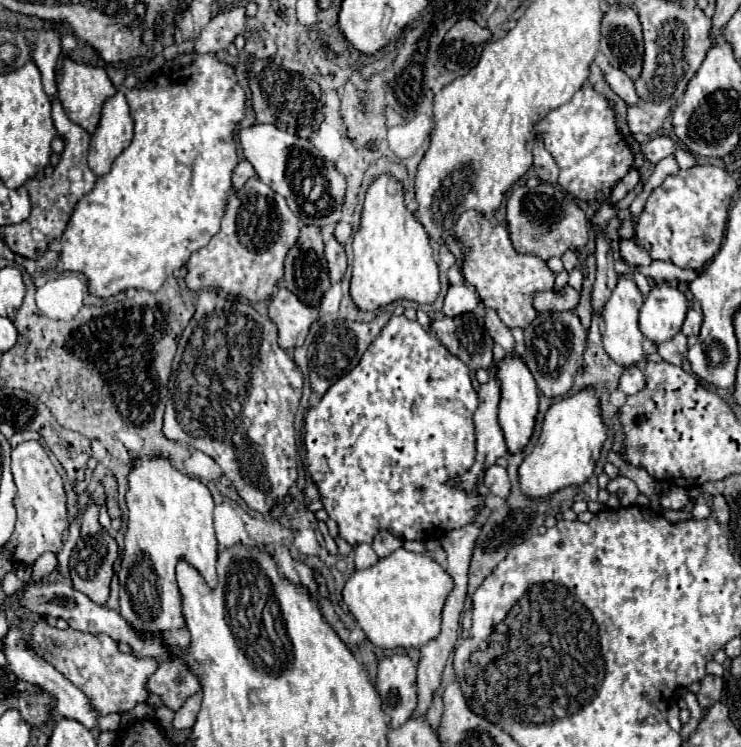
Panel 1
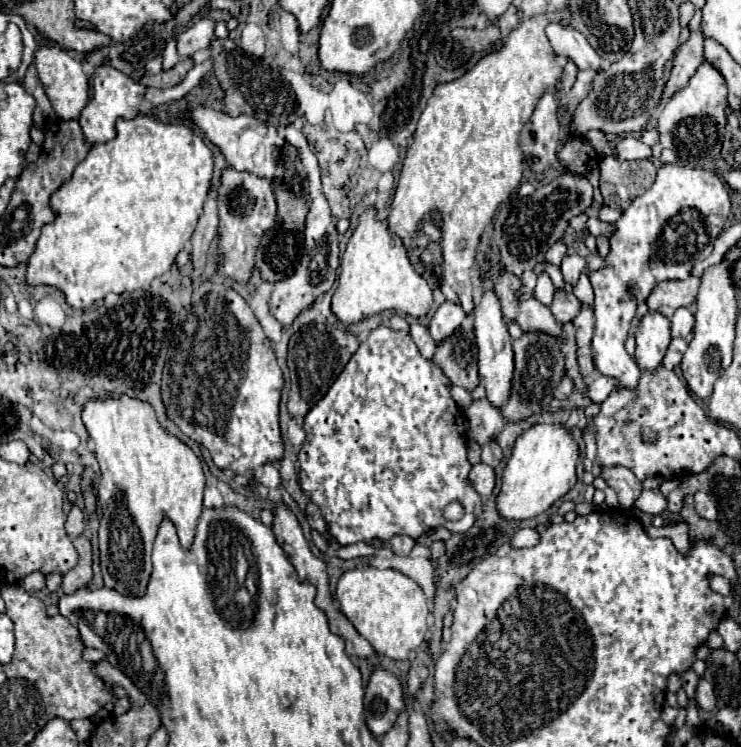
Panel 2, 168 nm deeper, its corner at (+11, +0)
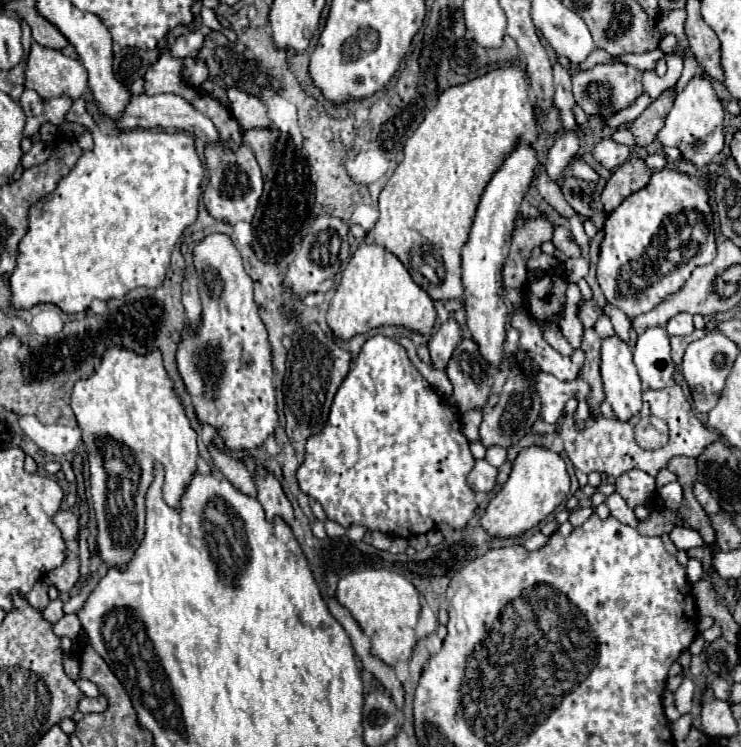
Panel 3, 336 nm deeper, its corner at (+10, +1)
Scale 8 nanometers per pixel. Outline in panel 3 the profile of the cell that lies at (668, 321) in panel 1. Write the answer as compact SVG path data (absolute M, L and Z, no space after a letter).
M649 328L637 338L633 350L635 366L641 376L641 382L649 390L665 388L673 382L675 364L671 360L669 334L665 328Z

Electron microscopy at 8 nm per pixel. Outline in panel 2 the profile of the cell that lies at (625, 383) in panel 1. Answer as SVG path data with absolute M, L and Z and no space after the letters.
M594 375L592 383L588 381L588 395L594 403L602 403L616 389L616 379L606 375Z

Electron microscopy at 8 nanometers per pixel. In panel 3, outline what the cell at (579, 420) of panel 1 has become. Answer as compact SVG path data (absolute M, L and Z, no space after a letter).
M525 448L515 460L509 480L485 508L485 514L481 516L481 528L495 538L523 536L527 530L535 528L541 520L545 520L567 498L567 494L569 474L563 458L547 448Z

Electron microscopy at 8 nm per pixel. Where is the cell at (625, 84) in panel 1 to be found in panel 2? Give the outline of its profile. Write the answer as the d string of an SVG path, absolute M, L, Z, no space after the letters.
M550 23L546 27L546 35L550 39L552 49L558 55L564 55L570 61L574 61L578 65L578 69L594 69L596 73L604 71L604 63L602 63L600 55L590 47L590 43L584 39L584 35L580 35L572 27L562 27L560 23Z

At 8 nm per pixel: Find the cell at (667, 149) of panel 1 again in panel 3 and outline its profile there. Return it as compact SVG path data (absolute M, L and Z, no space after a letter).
M603 138L599 144L593 146L591 150L593 158L597 164L615 170L617 166L621 166L629 156L631 156L631 148L629 146L621 146L617 142L613 142L611 138Z

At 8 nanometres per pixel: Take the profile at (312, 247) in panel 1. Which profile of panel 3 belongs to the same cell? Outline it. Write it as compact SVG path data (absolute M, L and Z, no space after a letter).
M251 128L243 132L245 144L255 152L255 158L263 172L265 190L259 198L259 206L253 220L253 250L261 262L277 264L289 256L289 252L301 242L301 234L311 216L313 182L309 174L309 162L301 148L293 144L289 136L279 130Z

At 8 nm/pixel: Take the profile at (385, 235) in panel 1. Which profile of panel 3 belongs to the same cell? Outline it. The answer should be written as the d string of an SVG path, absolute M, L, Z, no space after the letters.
M361 244L343 270L327 312L327 324L341 340L351 340L357 334L381 326L403 326L417 334L431 334L435 326L435 308L429 294L411 280L399 258L393 258L393 254L381 250L377 244Z

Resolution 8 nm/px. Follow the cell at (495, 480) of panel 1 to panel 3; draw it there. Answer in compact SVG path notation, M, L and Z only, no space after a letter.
M477 460L467 476L467 482L475 492L491 492L495 486L495 478L497 478L497 468L493 468L487 460Z

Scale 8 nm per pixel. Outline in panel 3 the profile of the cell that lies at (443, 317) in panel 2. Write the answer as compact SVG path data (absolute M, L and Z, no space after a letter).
M449 318L445 324L441 324L441 328L433 334L431 342L429 342L429 354L431 354L431 368L439 368L439 370L445 370L447 368L447 362L457 346L457 342L461 340L461 330L459 330L459 324Z

